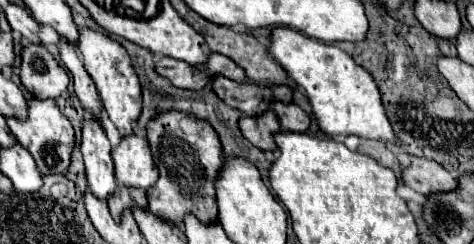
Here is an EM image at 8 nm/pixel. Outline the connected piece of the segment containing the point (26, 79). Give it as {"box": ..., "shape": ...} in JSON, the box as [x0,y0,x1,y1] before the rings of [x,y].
{"box":[20,45,68,99],"shape":[[[26,45],[20,67],[22,85],[36,99],[56,99],[68,89],[68,71],[42,45]]]}

